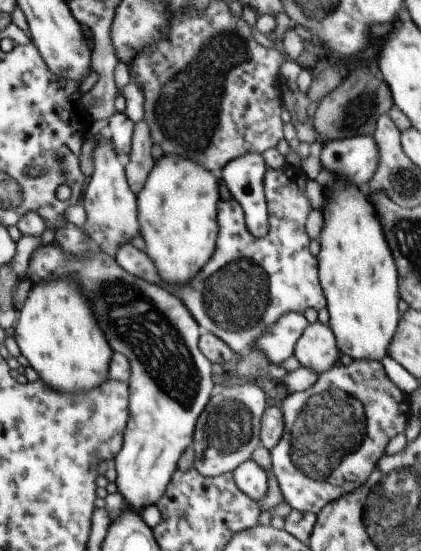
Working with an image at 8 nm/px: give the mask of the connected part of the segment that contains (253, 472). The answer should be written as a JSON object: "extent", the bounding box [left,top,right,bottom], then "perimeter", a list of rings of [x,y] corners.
{"extent":[232,459,269,503],"perimeter":[[[249,459],[232,471],[237,487],[253,501],[259,503],[269,491],[267,474],[255,461]]]}

